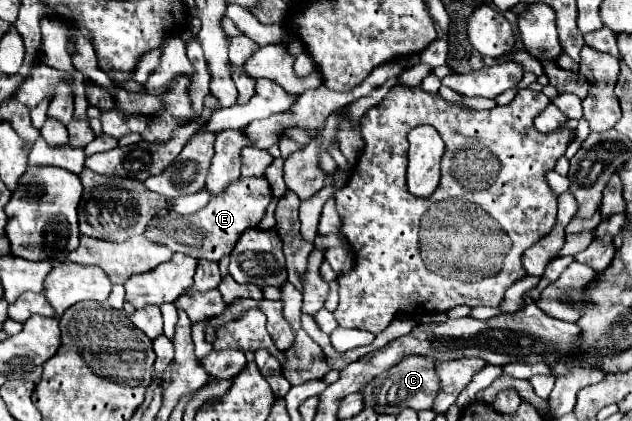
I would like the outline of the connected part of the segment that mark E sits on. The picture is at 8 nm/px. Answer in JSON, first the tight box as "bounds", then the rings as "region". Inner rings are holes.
{"bounds":[145,177,271,261],"region":[[[241,177],[237,181],[231,181],[221,197],[211,197],[211,201],[193,215],[175,217],[173,211],[167,211],[163,217],[153,219],[145,229],[145,237],[153,243],[169,247],[171,251],[181,251],[195,259],[219,261],[233,251],[243,231],[259,225],[269,203],[271,189],[265,177]]]}

